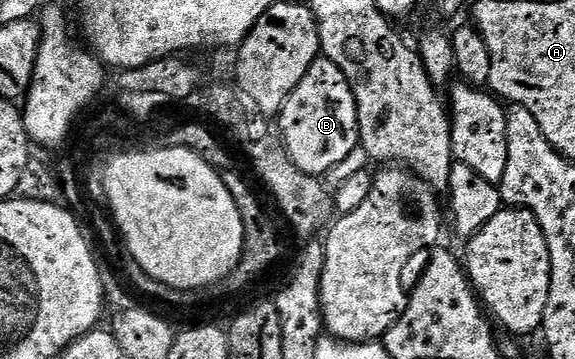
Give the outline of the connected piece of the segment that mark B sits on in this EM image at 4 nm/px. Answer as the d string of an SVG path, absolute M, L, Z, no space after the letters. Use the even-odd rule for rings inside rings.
M324 56L312 62L303 80L284 102L277 121L289 158L304 174L313 177L325 175L360 143L353 89L338 65Z

